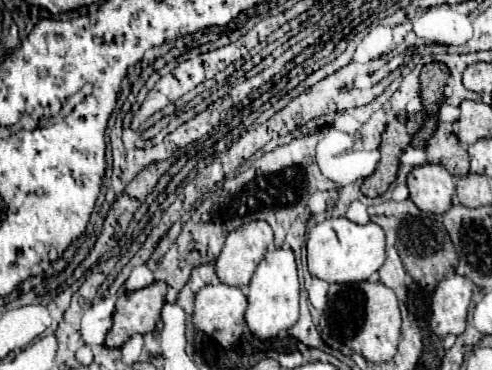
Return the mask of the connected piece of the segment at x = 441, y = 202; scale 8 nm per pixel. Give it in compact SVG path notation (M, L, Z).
M440 164L416 166L406 178L410 200L424 212L442 214L452 206L454 176Z

